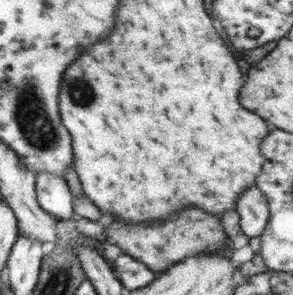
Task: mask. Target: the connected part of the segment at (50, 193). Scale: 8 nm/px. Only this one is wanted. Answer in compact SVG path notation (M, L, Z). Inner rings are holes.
M42 171L36 174L35 192L38 205L58 220L73 220L74 197L64 177Z

